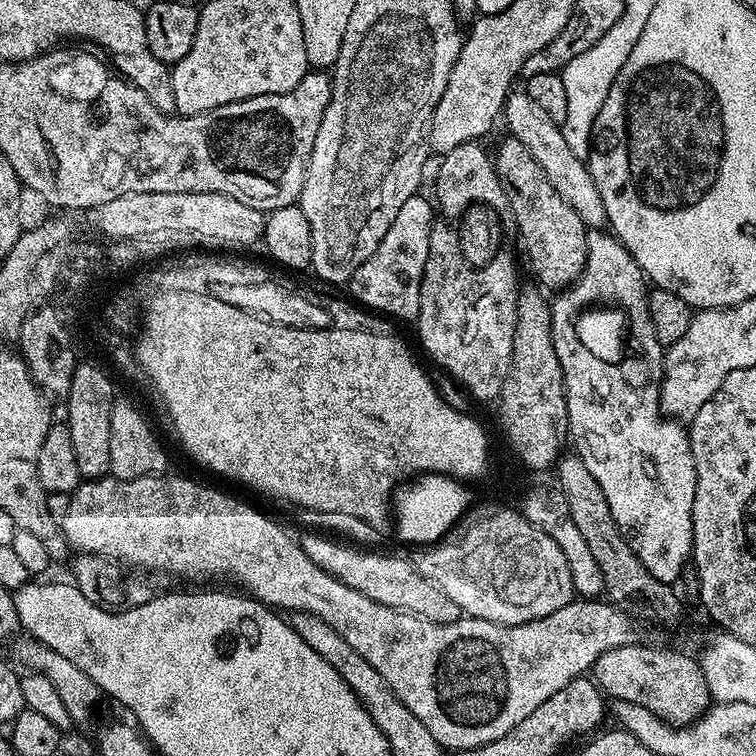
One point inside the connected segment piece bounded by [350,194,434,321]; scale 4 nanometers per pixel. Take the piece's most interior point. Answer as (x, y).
(389, 281)

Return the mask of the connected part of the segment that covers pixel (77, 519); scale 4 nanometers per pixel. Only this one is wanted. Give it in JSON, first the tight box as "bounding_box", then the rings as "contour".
{"bounding_box":[62,474,637,750],"contour":[[[157,474],[134,478],[133,480],[118,480],[115,478],[84,480],[80,487],[71,493],[70,510],[66,510],[66,518],[62,522],[65,536],[69,540],[71,547],[77,553],[89,552],[95,556],[106,556],[121,565],[132,564],[128,566],[153,574],[167,574],[172,578],[185,576],[188,580],[200,580],[203,576],[221,576],[224,580],[233,580],[234,583],[241,584],[245,588],[241,589],[251,599],[258,600],[265,606],[271,606],[276,610],[288,608],[287,610],[292,612],[309,612],[318,618],[322,618],[322,622],[326,622],[334,630],[338,630],[338,634],[342,634],[342,638],[346,638],[346,642],[350,642],[350,646],[354,646],[354,650],[358,650],[358,654],[362,654],[362,658],[366,658],[366,662],[370,662],[370,666],[374,666],[374,670],[378,670],[378,674],[382,674],[382,678],[386,678],[390,690],[394,690],[394,694],[411,710],[414,718],[418,718],[418,722],[422,722],[422,726],[426,726],[426,730],[430,730],[430,734],[434,734],[436,741],[445,750],[477,748],[483,744],[494,742],[494,738],[502,738],[502,734],[514,730],[514,726],[518,726],[518,722],[522,722],[522,718],[534,714],[534,710],[538,710],[538,706],[542,706],[542,702],[546,702],[546,698],[558,694],[558,690],[562,690],[562,686],[566,686],[570,681],[577,680],[579,676],[585,675],[595,665],[597,658],[602,654],[606,654],[606,650],[614,650],[614,646],[637,643],[636,628],[632,625],[631,618],[620,609],[623,607],[617,606],[612,602],[605,602],[600,598],[573,599],[572,603],[566,605],[562,610],[554,610],[554,614],[546,614],[546,618],[538,618],[525,624],[495,624],[489,620],[474,620],[471,618],[461,618],[445,624],[426,622],[426,618],[418,618],[409,612],[403,612],[390,606],[382,606],[378,602],[366,598],[366,594],[346,586],[338,578],[334,578],[326,570],[322,570],[304,553],[303,543],[299,539],[295,540],[282,525],[275,524],[266,513],[259,512],[258,509],[251,508],[250,505],[243,504],[242,501],[235,500],[234,497],[227,496],[226,493],[219,492],[216,488],[207,488],[206,485],[199,484],[196,480],[183,480],[180,476],[168,475]]]}

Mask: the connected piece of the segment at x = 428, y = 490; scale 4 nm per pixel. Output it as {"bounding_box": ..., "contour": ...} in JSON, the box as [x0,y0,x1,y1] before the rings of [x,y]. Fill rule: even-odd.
{"bounding_box":[394,473,474,546],"contour":[[[425,473],[404,485],[394,494],[394,534],[399,540],[415,546],[427,546],[442,540],[457,521],[473,507],[474,499],[463,481],[456,477]]]}

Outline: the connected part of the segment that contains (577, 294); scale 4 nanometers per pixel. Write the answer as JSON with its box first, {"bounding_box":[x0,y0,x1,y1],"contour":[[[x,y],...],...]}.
{"bounding_box":[551,230,660,352],"contour":[[[592,230],[588,233],[588,261],[577,278],[576,283],[569,284],[567,288],[557,291],[551,301],[552,316],[574,316],[576,308],[594,302],[604,300],[610,308],[628,308],[626,312],[632,320],[636,320],[634,332],[638,328],[638,340],[646,346],[646,352],[652,348],[650,344],[660,344],[654,334],[654,326],[650,322],[650,310],[648,309],[649,285],[646,283],[644,271],[634,262],[634,258],[624,245],[608,230]]]}

